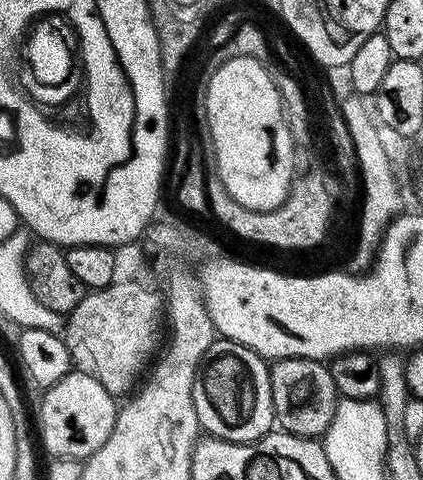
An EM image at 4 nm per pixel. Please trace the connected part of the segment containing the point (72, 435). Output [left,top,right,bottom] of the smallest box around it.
[35,371,119,459]

